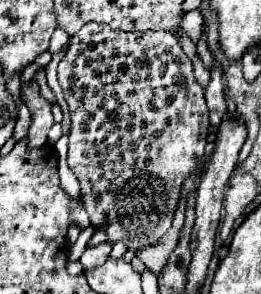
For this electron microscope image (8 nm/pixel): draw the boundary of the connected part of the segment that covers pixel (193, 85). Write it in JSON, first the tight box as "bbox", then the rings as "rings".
{"bbox":[57,23,209,251],"rings":[[[87,23],[71,37],[67,55],[57,67],[57,79],[71,113],[67,163],[81,183],[81,199],[91,225],[105,229],[107,241],[125,241],[137,251],[159,239],[173,221],[179,191],[189,173],[203,163],[209,135],[205,91],[193,77],[193,65],[175,35],[165,31],[125,33]]]}

